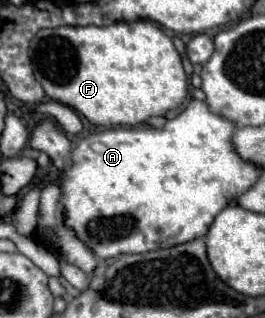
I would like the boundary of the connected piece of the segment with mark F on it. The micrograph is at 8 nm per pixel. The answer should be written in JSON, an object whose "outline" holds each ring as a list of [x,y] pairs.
{"outline":[[[120,21],[108,27],[64,25],[56,29],[40,29],[30,41],[30,61],[34,77],[42,85],[44,93],[50,99],[80,111],[94,125],[138,127],[150,117],[178,109],[188,95],[182,59],[170,37],[152,21]]]}

